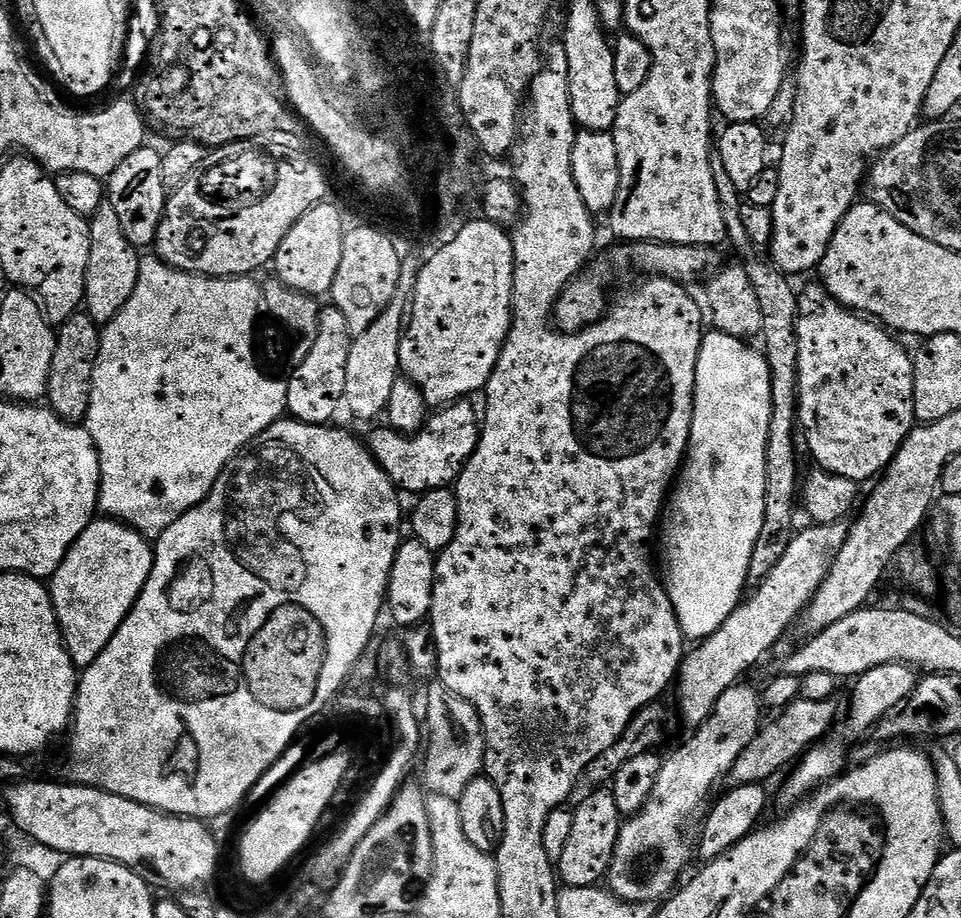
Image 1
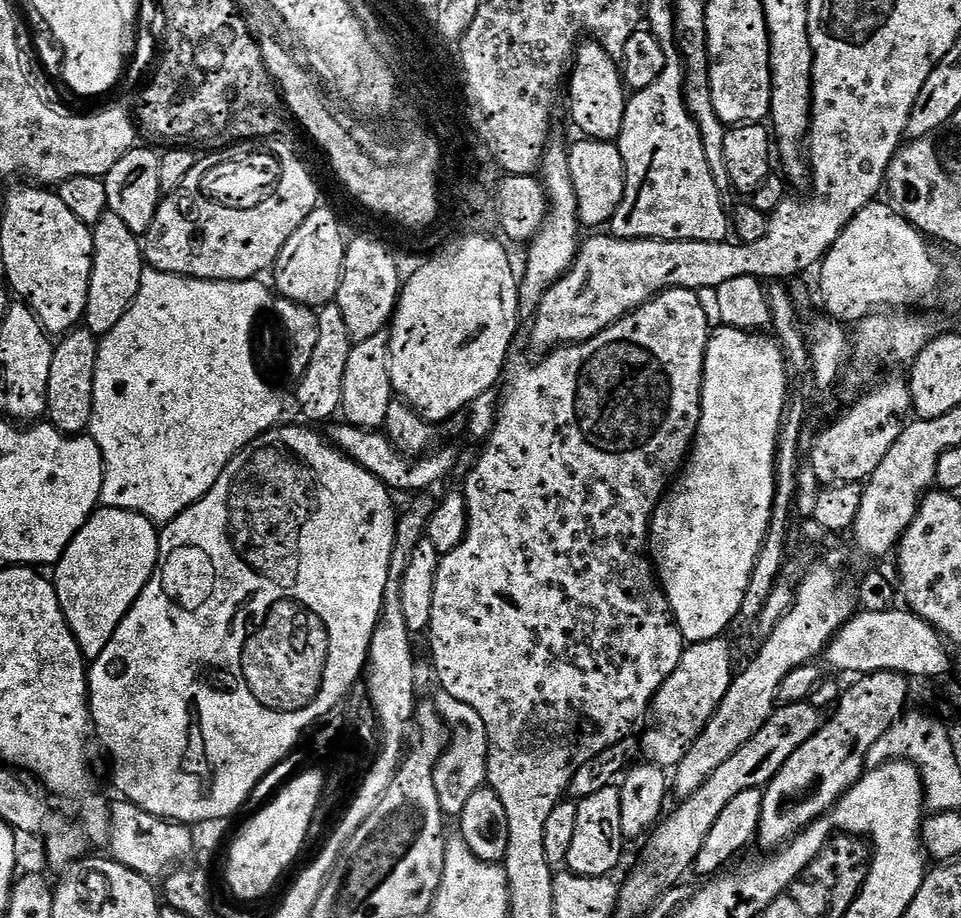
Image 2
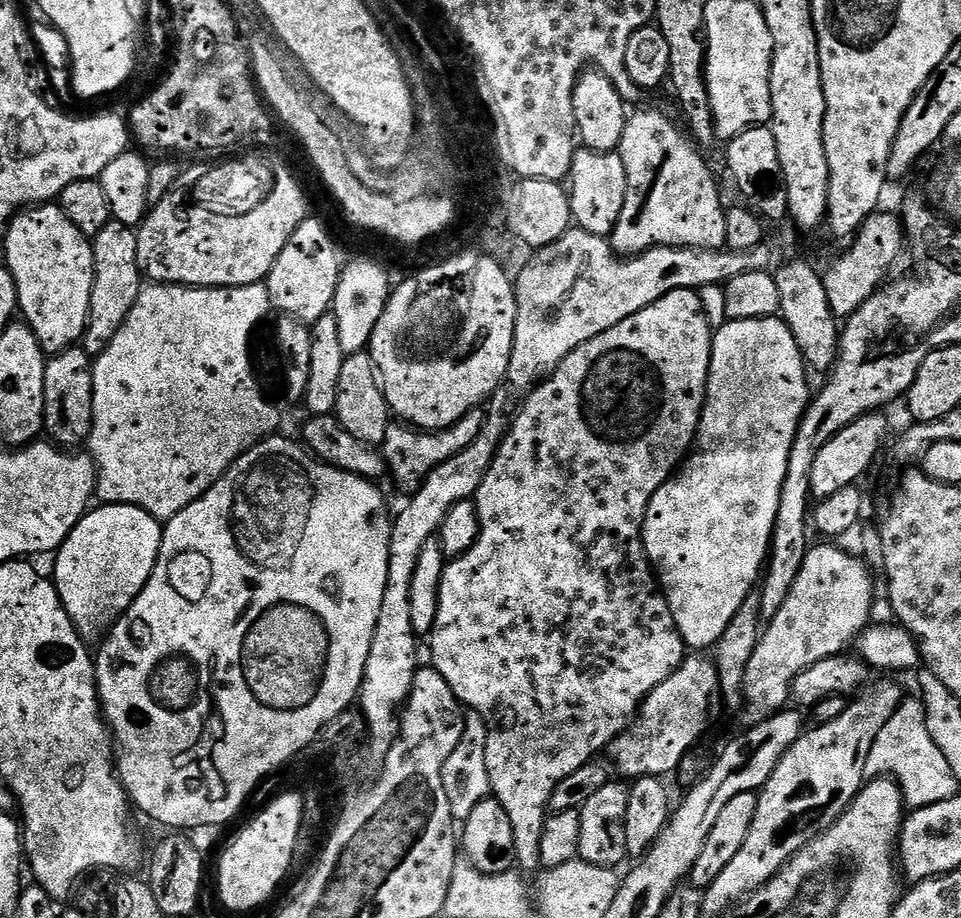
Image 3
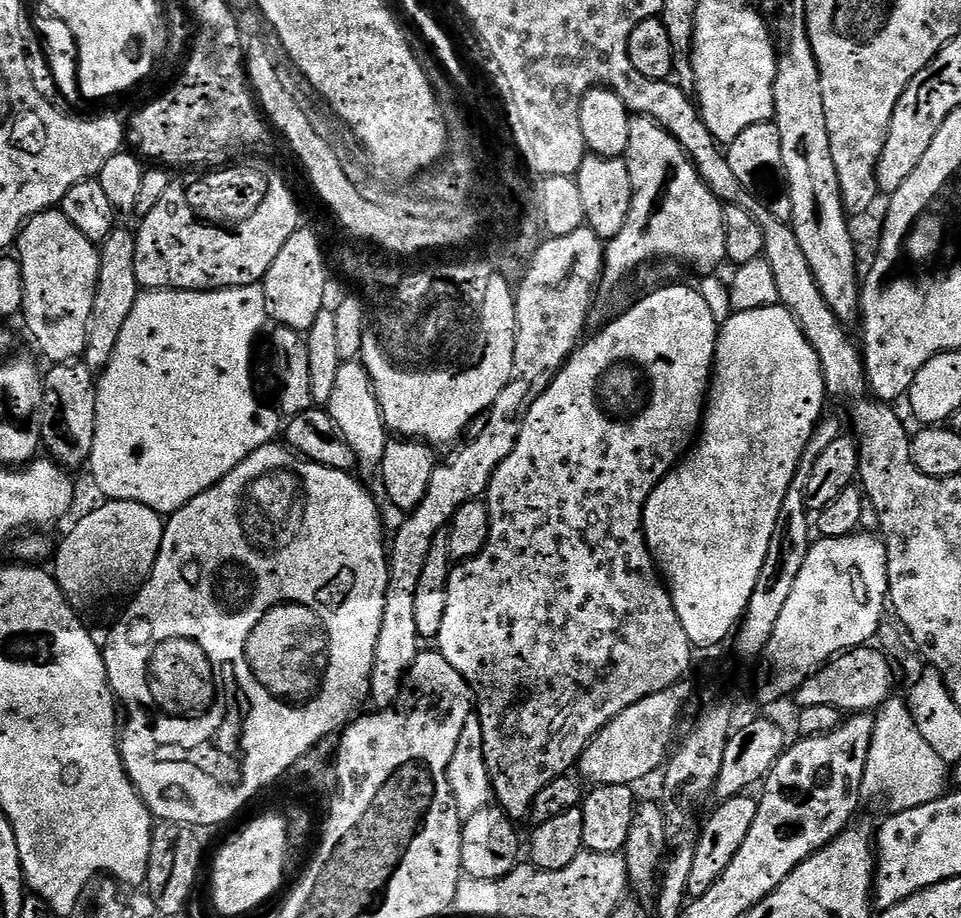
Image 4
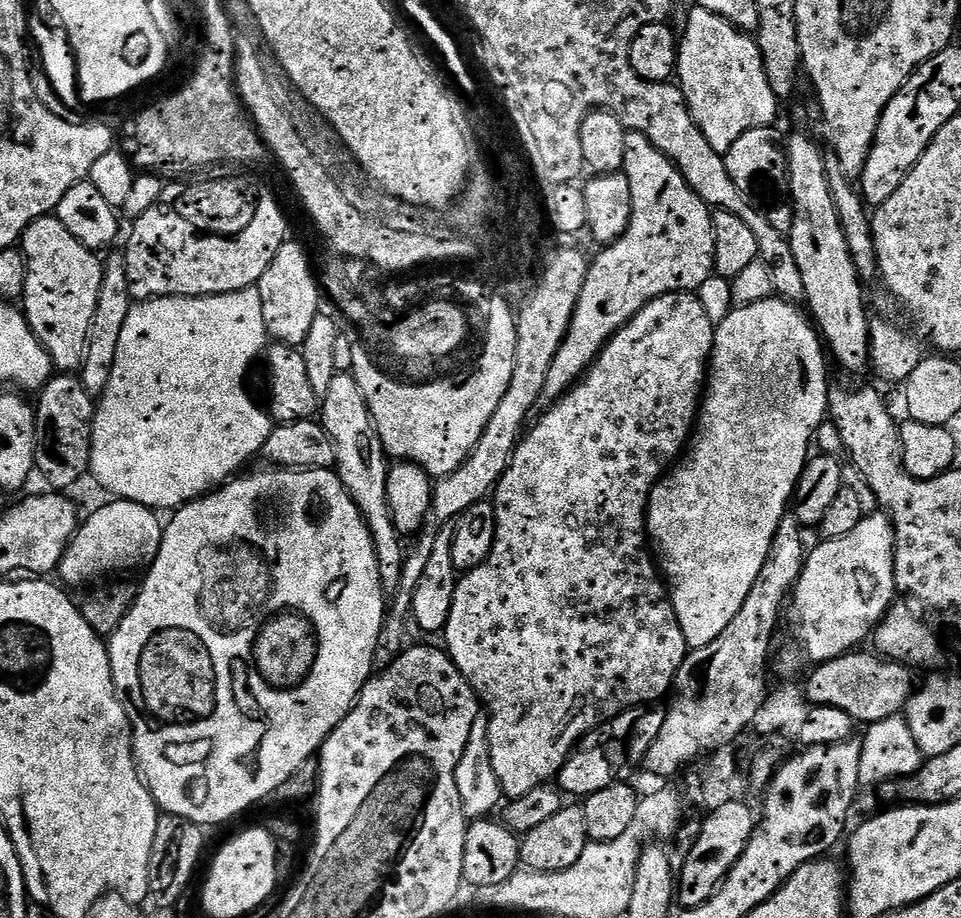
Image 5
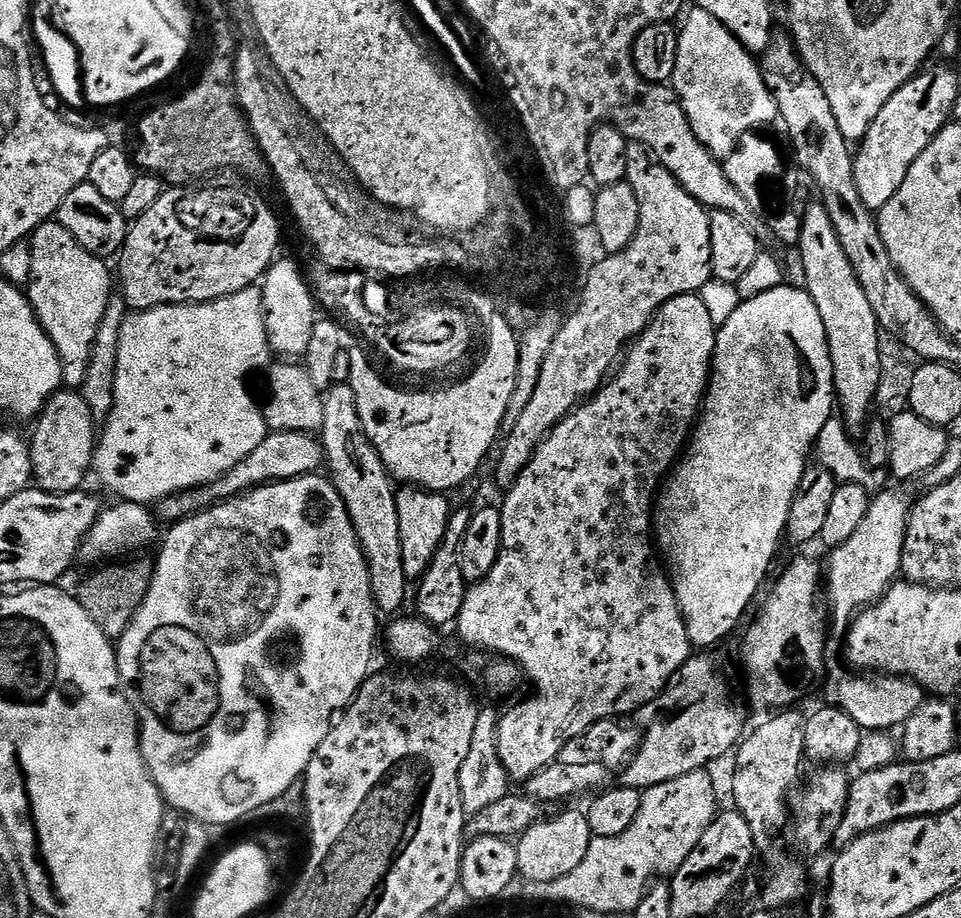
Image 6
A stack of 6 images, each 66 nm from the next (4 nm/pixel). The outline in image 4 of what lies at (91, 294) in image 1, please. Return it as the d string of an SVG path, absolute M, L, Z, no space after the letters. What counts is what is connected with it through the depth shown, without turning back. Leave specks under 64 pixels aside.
M117 226L99 245L100 265L98 266L98 286L94 294L94 310L88 323L88 345L82 357L82 363L93 374L103 372L110 362L110 354L118 346L118 338L122 334L122 326L126 326L126 318L130 318L130 310L134 310L134 302L142 291L138 282L138 274L134 274L134 250L136 238L131 231Z

